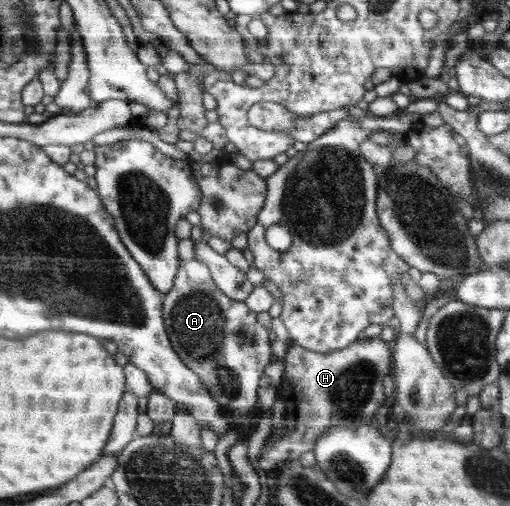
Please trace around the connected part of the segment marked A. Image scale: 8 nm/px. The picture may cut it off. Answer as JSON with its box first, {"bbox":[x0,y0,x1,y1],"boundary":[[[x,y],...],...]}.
{"bbox":[163,259,274,424],"boundary":[[[191,259],[178,267],[173,287],[164,294],[163,318],[167,336],[179,360],[200,378],[213,399],[222,407],[239,413],[235,419],[237,424],[256,420],[260,407],[257,396],[260,378],[267,364],[274,360],[268,330],[257,321],[257,314],[250,311],[244,301],[231,299],[217,289],[209,267]]]}

